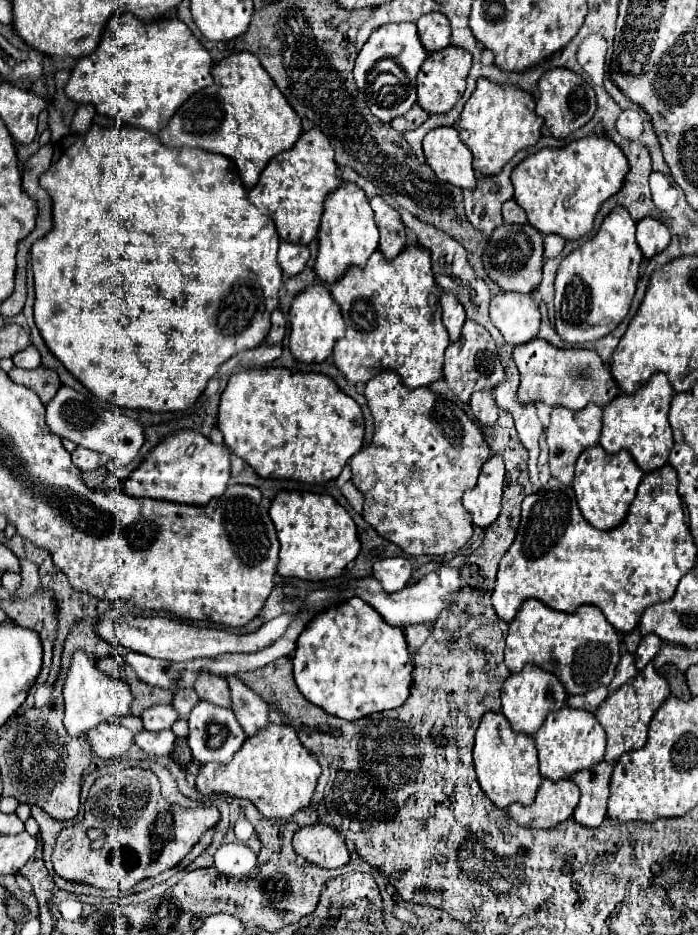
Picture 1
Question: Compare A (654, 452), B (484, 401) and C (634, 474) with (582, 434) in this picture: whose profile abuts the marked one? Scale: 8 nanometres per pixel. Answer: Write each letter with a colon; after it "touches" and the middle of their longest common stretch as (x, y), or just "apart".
A: touches (601, 426)
B: apart
C: touches (577, 458)

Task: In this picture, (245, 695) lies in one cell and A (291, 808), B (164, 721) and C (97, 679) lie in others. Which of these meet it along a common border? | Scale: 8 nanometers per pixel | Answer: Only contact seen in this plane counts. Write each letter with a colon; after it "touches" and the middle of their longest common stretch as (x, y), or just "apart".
A: touches (258, 729)
B: apart
C: apart

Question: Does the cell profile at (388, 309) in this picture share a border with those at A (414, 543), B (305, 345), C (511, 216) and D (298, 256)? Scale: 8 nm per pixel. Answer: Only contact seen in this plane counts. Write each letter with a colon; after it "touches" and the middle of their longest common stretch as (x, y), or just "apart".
A: touches (400, 378)
B: touches (342, 318)
C: apart
D: apart

